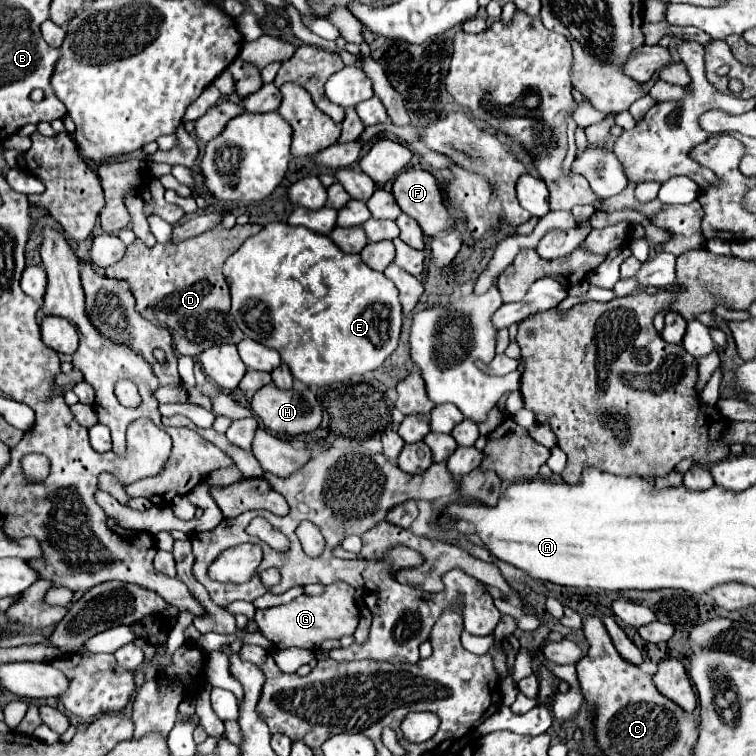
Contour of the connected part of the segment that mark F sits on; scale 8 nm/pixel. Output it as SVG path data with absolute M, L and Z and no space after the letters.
M407 169L393 183L393 197L403 213L413 217L425 235L433 237L451 227L437 179L423 169Z

